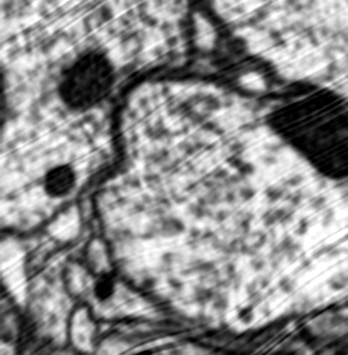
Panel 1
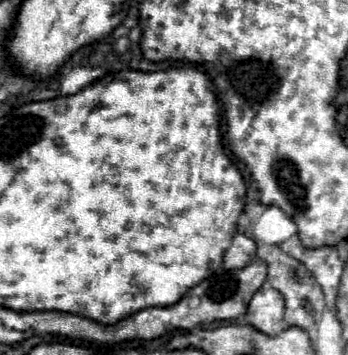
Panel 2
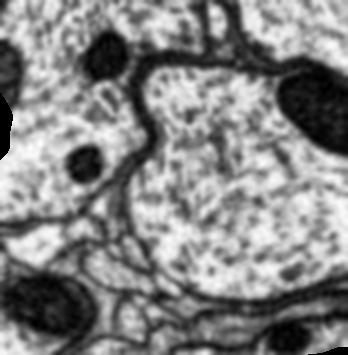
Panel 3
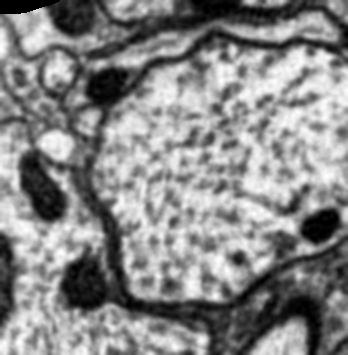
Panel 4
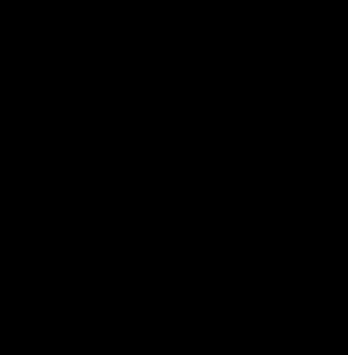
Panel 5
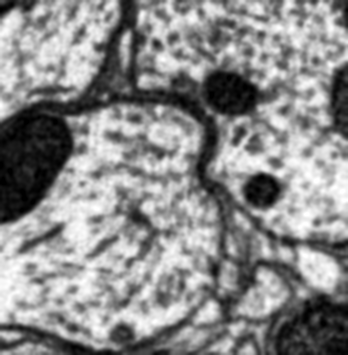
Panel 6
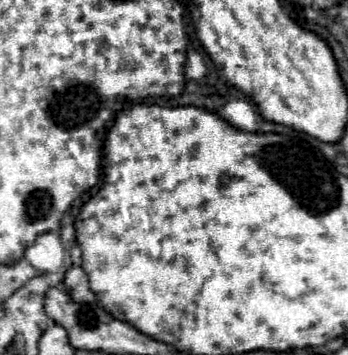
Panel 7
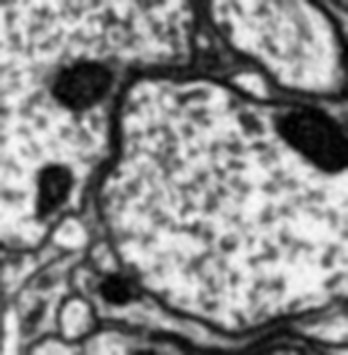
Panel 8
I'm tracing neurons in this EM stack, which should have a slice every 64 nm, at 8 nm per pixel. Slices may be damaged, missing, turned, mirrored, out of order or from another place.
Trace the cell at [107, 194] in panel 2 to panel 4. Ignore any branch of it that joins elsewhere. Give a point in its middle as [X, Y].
[257, 150]

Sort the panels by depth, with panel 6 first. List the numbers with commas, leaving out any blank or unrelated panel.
6, 3, 1, 7, 8, 2, 4

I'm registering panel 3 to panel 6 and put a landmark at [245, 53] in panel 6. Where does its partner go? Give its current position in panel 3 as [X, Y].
[91, 14]

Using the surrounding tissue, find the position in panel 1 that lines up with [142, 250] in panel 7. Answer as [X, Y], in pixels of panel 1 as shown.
[170, 221]

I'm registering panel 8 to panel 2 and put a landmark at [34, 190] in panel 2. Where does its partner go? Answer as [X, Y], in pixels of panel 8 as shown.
[304, 190]

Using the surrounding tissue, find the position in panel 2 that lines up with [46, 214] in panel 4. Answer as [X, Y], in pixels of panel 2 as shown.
[291, 160]

